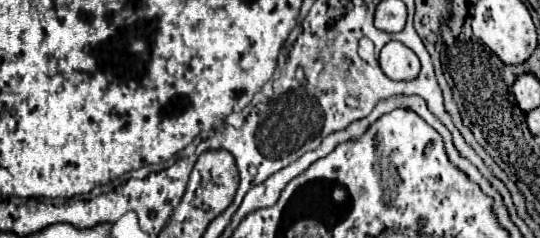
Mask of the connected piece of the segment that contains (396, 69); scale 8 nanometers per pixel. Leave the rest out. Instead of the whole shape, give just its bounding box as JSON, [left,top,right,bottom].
[378,40,420,80]

